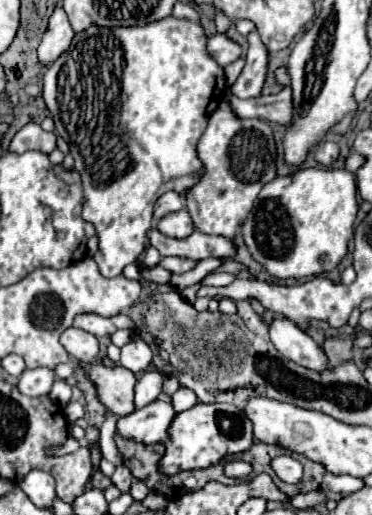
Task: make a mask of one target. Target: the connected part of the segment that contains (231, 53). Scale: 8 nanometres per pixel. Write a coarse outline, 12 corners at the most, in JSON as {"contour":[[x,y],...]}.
{"contour":[[225,34],[209,36],[207,50],[223,68],[241,56]]}

